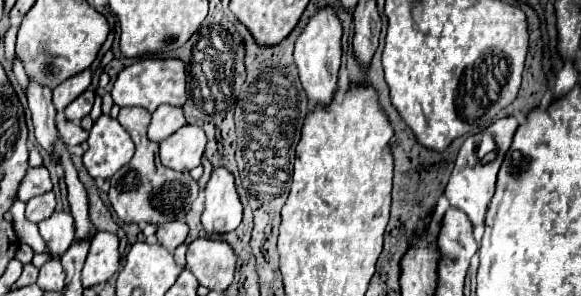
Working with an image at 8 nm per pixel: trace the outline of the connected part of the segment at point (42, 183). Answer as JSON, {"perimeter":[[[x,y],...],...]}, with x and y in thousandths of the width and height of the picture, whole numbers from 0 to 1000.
{"perimeter":[[[50,564],[46,591],[33,632],[33,679],[46,686],[50,672],[74,659],[77,645],[88,645],[88,605],[84,605],[84,578],[77,564]]]}

